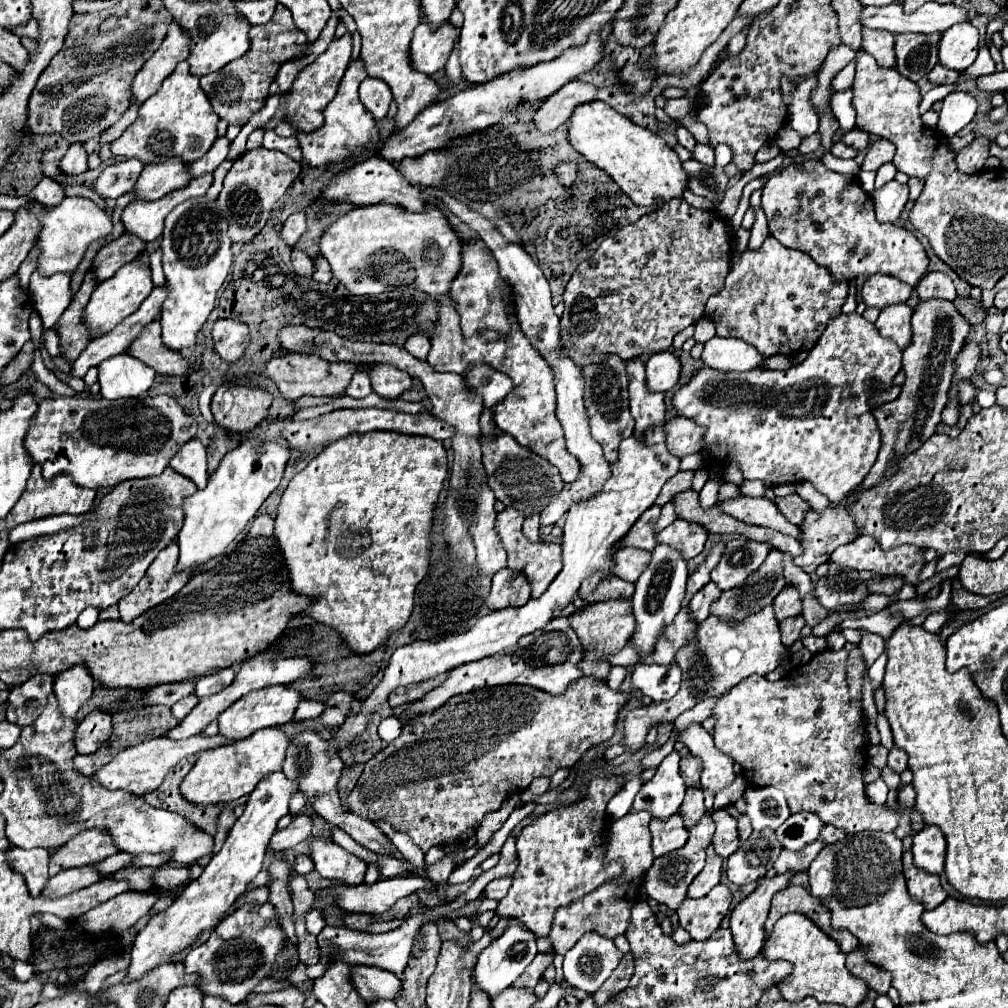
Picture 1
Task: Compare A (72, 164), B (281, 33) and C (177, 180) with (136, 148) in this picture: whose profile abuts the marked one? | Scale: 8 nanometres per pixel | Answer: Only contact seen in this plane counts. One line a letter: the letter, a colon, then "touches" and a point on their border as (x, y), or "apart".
A: apart
B: touches (208, 99)
C: touches (167, 160)

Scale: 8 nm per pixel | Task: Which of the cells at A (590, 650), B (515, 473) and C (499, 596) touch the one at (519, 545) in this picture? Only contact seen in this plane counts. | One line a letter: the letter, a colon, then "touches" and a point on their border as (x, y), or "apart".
A: apart
B: touches (516, 510)
C: touches (523, 575)

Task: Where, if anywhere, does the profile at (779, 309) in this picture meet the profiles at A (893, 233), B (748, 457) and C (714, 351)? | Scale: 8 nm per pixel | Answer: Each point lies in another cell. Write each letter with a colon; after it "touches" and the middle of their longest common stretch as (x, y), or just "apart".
A: touches (810, 258)
B: touches (824, 330)
C: touches (744, 342)

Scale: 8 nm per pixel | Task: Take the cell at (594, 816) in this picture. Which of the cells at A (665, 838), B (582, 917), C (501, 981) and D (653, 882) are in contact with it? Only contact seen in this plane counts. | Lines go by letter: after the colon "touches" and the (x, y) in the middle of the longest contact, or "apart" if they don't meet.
A: apart
B: touches (591, 890)
C: touches (533, 932)
D: apart

